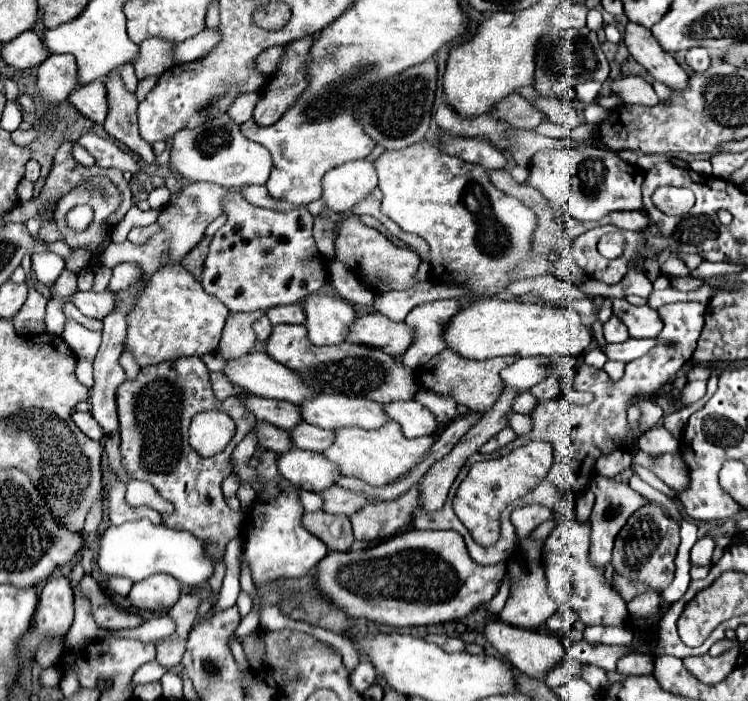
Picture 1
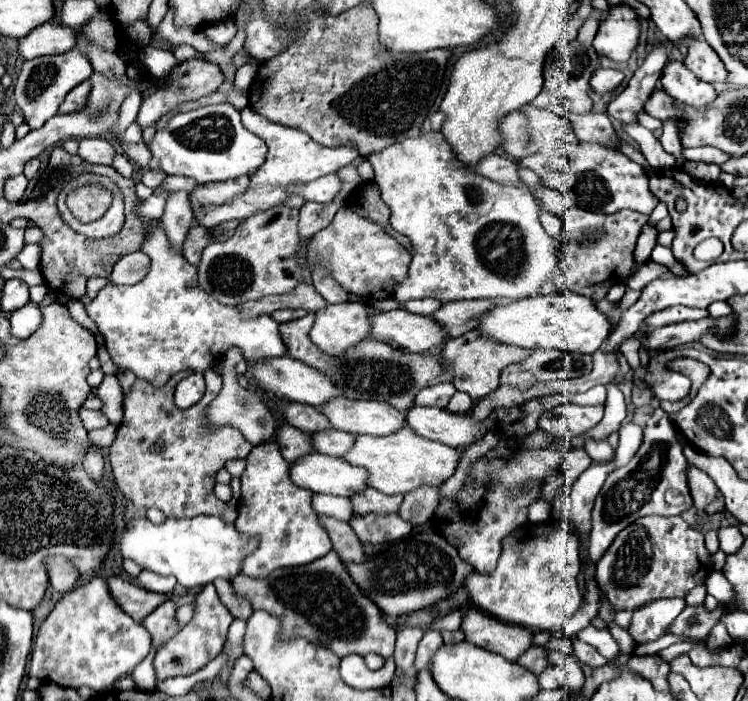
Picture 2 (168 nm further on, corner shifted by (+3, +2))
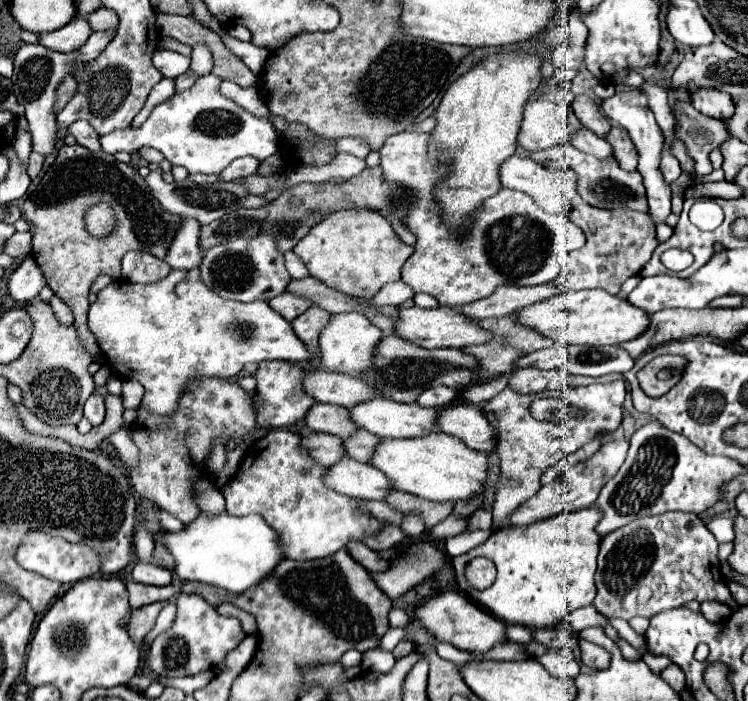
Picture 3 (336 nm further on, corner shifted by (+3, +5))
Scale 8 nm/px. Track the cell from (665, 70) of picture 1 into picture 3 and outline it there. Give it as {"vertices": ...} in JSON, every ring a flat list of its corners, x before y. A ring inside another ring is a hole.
{"vertices":[[688,84,690,102,696,110,700,110,706,116,726,120,726,116,732,116,732,98,718,90,718,88,698,88,696,84]]}

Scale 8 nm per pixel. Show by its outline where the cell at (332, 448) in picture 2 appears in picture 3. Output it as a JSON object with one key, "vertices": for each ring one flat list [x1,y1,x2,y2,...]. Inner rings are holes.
{"vertices":[[360,428,342,440,342,448,350,458,360,460,360,462,368,462,368,458,372,456,372,448,378,444,378,440,380,440,378,436,372,436,370,432,364,432]]}

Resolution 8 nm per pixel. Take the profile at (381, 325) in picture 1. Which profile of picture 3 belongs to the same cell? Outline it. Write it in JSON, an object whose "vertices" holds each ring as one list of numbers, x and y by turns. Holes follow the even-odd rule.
{"vertices":[[412,306,408,310,402,308,398,312,398,316,394,318,394,334,400,336,402,340,408,340,416,346,430,348,430,350,434,350,434,348,464,348,470,344,482,344,490,338,486,330,476,326,476,322,468,320,456,308,448,308,448,306,440,306,440,308,432,308,432,310,424,310,418,306]]}

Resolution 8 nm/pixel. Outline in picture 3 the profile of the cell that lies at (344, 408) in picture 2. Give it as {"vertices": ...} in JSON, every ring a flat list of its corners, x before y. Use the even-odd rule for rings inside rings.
{"vertices":[[388,398,366,400,350,408,350,420,358,428,364,428,380,438,412,438,412,436,428,434,436,428,436,414,438,412,434,408,420,408,418,404,400,404]]}

